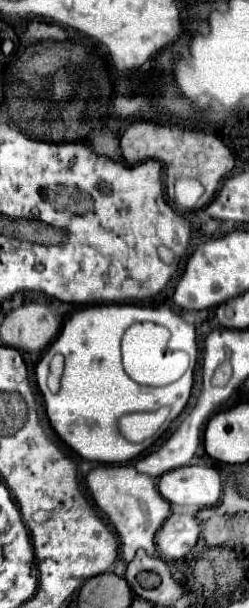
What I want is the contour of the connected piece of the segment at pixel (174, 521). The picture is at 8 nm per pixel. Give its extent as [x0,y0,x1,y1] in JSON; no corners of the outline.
[155,510,199,560]

